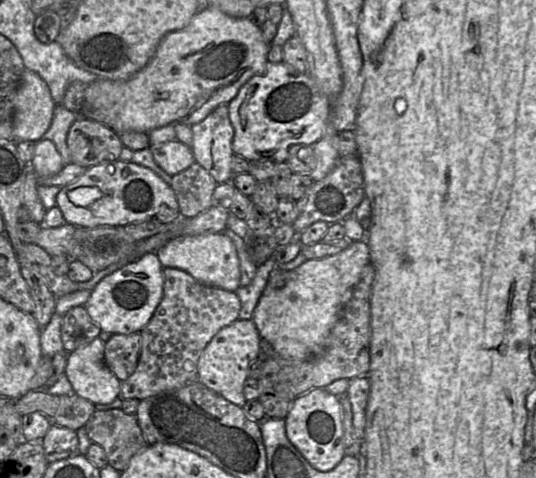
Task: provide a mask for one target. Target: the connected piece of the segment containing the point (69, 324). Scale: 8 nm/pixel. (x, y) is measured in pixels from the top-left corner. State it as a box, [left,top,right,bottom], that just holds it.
[61,306,101,353]

